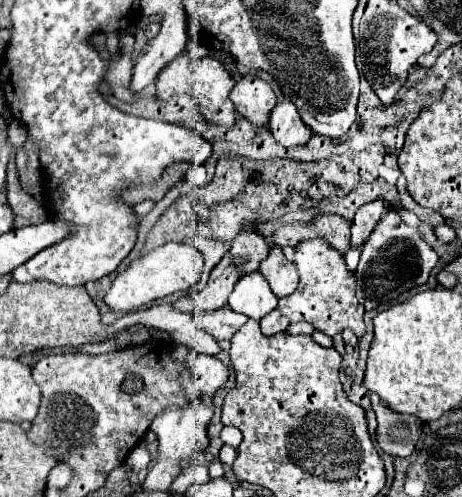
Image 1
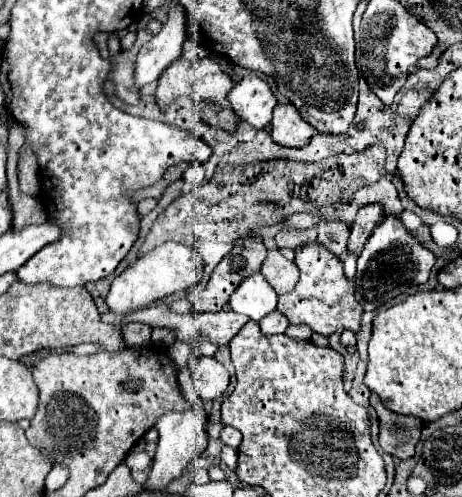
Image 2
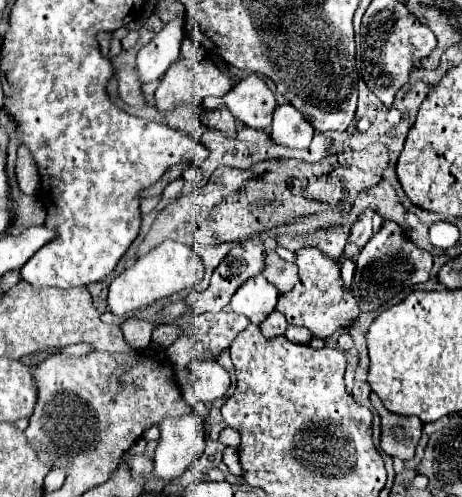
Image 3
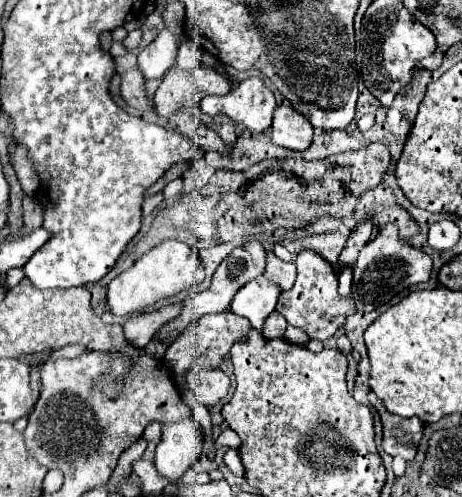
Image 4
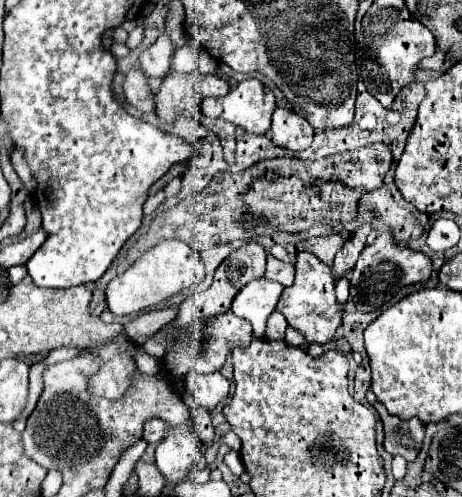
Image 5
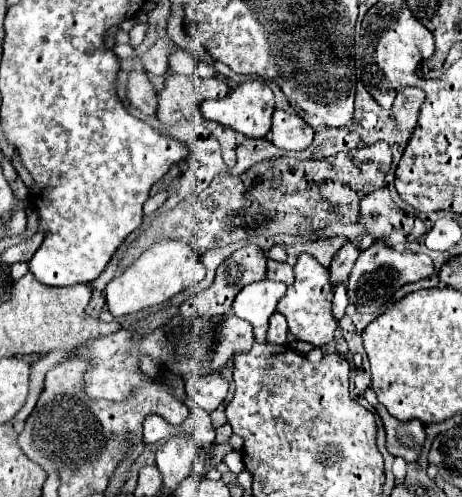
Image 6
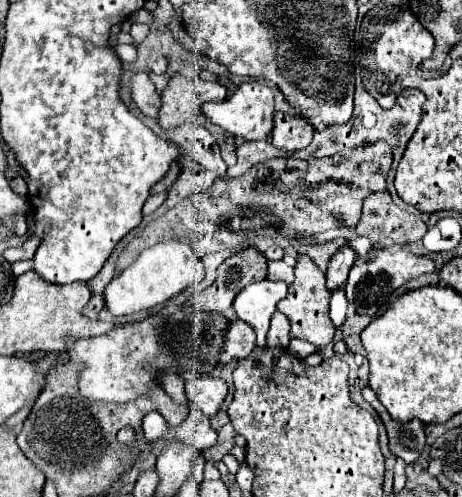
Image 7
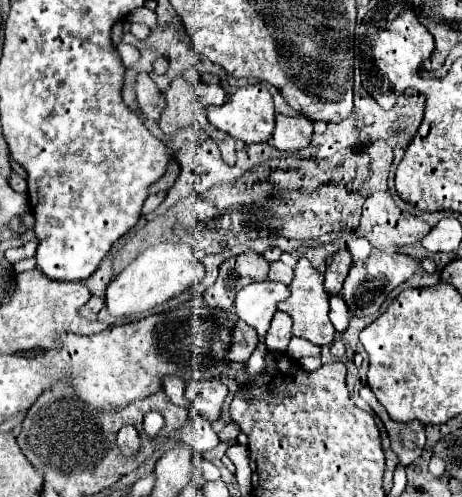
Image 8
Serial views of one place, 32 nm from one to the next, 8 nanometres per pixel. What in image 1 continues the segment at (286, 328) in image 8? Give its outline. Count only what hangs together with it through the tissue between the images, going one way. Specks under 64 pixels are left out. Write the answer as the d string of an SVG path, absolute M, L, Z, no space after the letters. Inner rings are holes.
M272 310L272 314L268 314L260 320L260 328L266 336L274 336L278 332L284 332L288 328L288 324L290 324L290 320L284 314L280 314L278 310Z

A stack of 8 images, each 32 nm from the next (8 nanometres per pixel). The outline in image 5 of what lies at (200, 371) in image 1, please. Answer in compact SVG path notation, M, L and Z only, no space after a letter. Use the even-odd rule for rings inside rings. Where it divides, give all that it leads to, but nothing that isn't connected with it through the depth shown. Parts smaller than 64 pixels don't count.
M192 370L186 378L186 386L188 386L188 392L194 394L194 398L200 406L204 406L206 410L212 410L228 396L230 380L226 376L222 376L220 372L196 374Z

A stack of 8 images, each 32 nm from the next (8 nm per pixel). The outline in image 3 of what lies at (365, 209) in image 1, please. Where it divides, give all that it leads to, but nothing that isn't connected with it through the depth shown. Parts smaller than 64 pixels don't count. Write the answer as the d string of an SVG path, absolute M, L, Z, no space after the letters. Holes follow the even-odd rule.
M366 208L356 224L352 226L350 230L350 236L348 236L348 244L346 244L346 256L352 256L356 258L358 252L364 248L364 244L370 240L372 236L372 224L374 224L374 218L376 218L376 208Z

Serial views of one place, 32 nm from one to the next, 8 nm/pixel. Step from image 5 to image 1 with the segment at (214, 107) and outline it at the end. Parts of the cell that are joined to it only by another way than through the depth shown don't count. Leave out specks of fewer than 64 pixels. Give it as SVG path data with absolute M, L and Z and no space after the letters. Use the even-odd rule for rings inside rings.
M256 74L242 76L240 82L230 92L234 108L244 118L252 120L256 126L264 126L270 120L270 112L276 106L276 94L268 82L260 80Z

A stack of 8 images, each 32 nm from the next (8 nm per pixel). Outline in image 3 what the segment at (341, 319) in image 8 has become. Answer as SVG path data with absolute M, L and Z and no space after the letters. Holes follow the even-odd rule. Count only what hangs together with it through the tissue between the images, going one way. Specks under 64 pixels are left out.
M342 258L342 276L344 276L344 284L352 284L352 278L354 278L354 272L356 272L356 262L352 258Z

